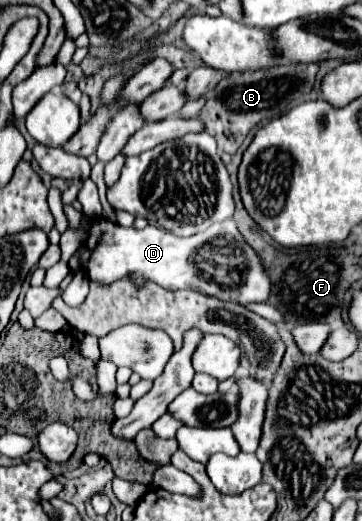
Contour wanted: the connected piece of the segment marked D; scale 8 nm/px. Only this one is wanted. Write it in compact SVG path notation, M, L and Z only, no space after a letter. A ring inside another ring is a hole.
M94 218L78 252L82 268L86 268L86 272L90 268L90 280L102 286L130 278L140 288L154 282L166 290L190 288L206 296L238 304L264 302L270 292L270 280L260 266L260 258L256 258L254 250L244 242L232 218L188 238L178 238L156 226L136 230L118 226L106 218Z

